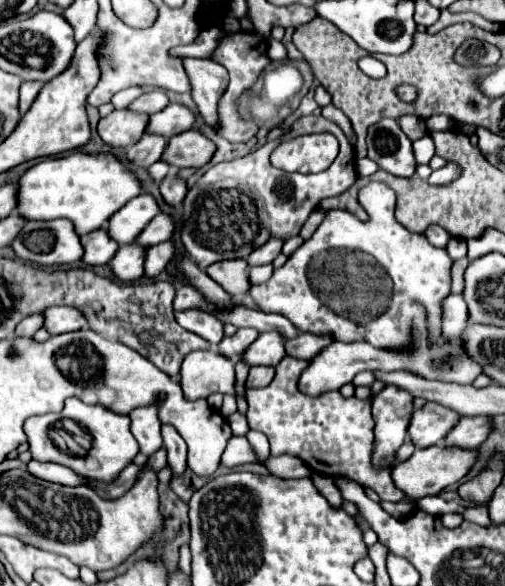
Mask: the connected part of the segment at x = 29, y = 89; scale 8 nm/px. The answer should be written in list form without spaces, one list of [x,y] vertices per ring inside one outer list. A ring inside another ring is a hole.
[[[36,80],[36,82],[24,82],[20,88],[20,114],[26,114],[34,102],[34,98],[38,96],[38,92],[42,90],[44,82]]]

